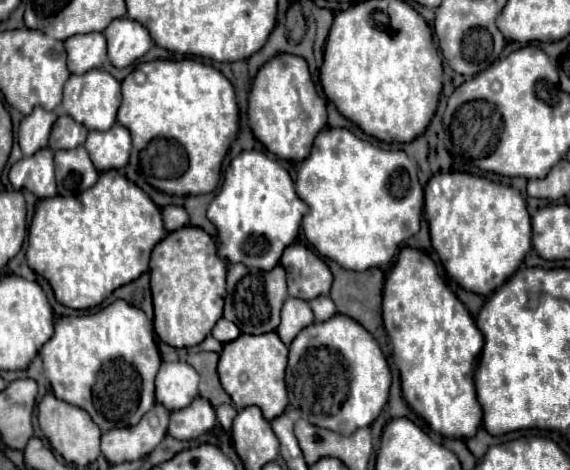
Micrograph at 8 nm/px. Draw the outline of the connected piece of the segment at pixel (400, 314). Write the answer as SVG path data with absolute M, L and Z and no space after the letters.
M403 248L383 288L383 320L392 347L392 360L401 372L405 402L437 434L449 438L471 438L479 430L483 410L477 402L474 366L483 348L483 334L475 326L463 302L439 278L435 262L421 250Z

